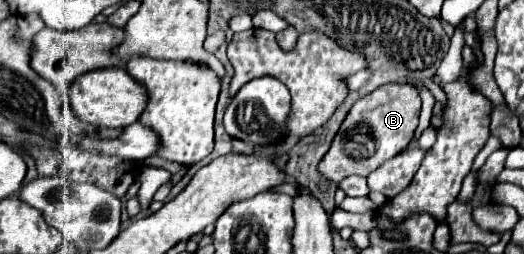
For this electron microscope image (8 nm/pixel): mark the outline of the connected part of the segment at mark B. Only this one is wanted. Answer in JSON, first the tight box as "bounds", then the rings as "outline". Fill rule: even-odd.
{"bounds":[320,84,421,182],"outline":[[[386,84],[374,90],[374,94],[358,100],[352,106],[350,116],[342,122],[342,128],[336,134],[326,158],[320,162],[322,176],[334,182],[340,182],[352,174],[368,176],[382,162],[400,154],[414,138],[421,107],[420,95],[410,84]]]}

